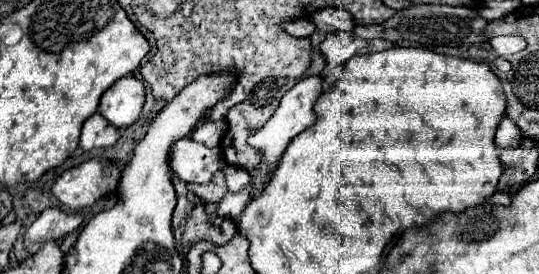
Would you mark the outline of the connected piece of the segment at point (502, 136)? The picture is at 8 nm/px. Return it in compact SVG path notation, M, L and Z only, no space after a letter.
M504 116L500 120L500 124L498 124L498 130L496 130L496 144L504 146L504 148L518 146L520 144L520 136L522 136L520 128L508 116Z

